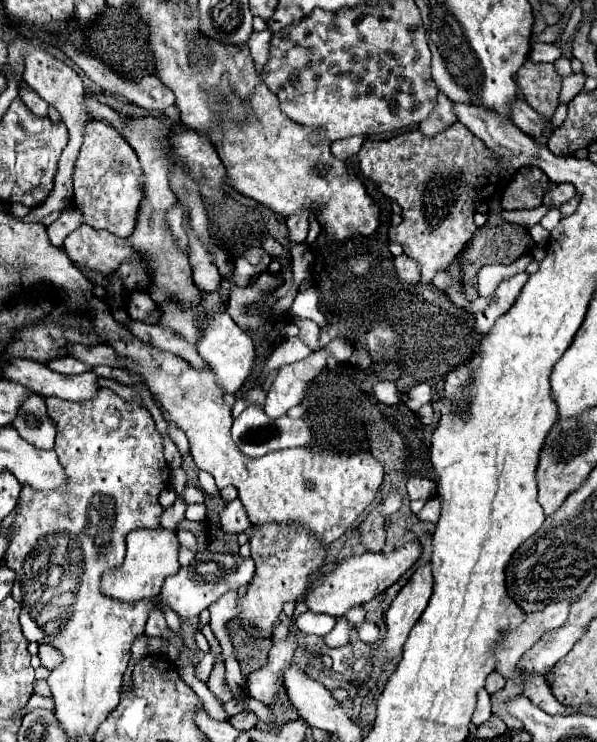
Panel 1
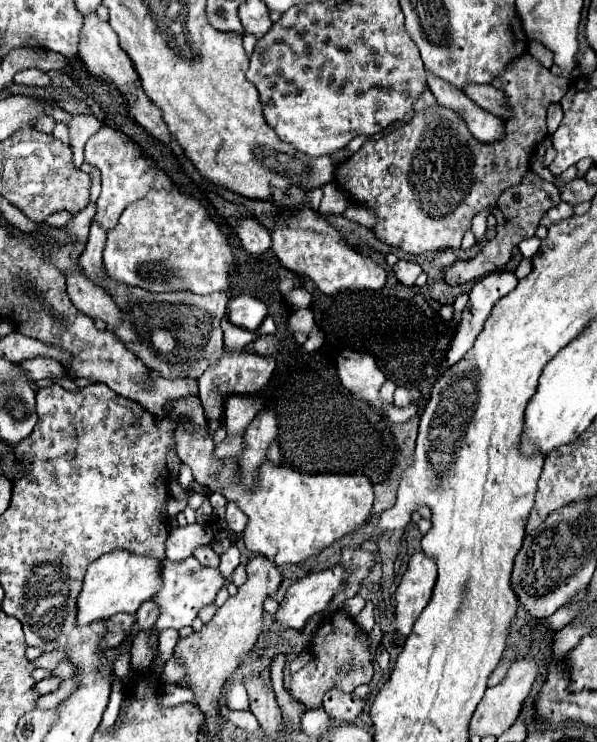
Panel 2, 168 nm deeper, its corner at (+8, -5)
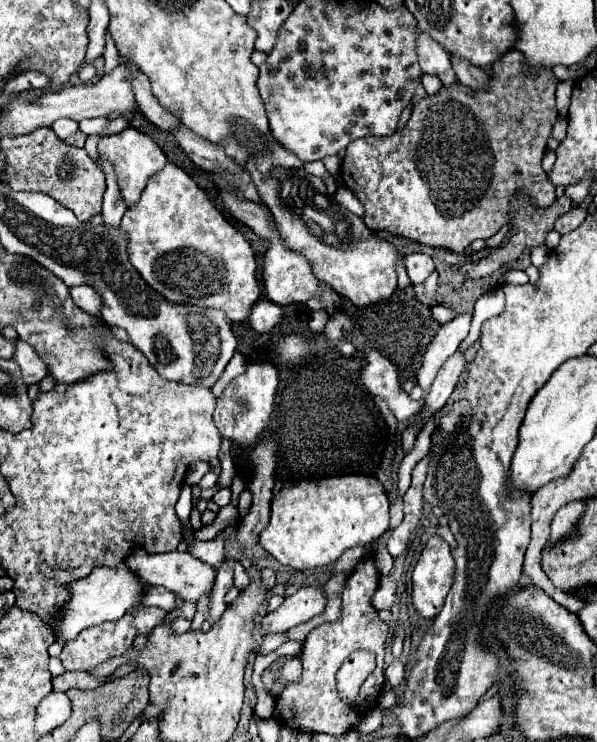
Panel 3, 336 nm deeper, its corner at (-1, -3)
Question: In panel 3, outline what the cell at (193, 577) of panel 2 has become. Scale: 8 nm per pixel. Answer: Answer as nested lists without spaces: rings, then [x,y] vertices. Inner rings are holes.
[[[135,547],[127,559],[125,559],[127,567],[143,581],[149,585],[161,585],[173,593],[177,593],[183,601],[193,601],[197,603],[197,599],[205,593],[209,593],[213,589],[213,581],[215,581],[215,571],[213,567],[209,567],[207,563],[195,559],[191,553],[179,553],[179,551],[171,551],[171,553],[161,553],[161,555],[149,555],[143,547]]]

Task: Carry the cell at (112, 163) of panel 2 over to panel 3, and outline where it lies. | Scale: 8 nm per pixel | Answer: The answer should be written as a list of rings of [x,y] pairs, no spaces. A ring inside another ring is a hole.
[[[127,127],[125,131],[121,131],[117,135],[101,137],[99,151],[103,151],[107,155],[107,159],[111,159],[111,163],[113,163],[117,179],[119,179],[119,189],[121,189],[121,195],[123,195],[127,207],[131,207],[139,201],[141,191],[147,185],[147,179],[155,171],[159,171],[159,167],[163,167],[163,163],[167,163],[167,157],[161,151],[161,147],[153,139],[149,139],[145,133],[137,131],[135,127]]]

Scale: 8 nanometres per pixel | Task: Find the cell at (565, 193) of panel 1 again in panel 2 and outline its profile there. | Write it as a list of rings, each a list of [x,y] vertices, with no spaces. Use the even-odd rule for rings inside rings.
[[[560,201],[556,207],[552,207],[552,209],[548,209],[548,211],[544,213],[540,225],[550,227],[552,223],[556,223],[556,221],[560,221],[560,219],[566,219],[566,217],[570,217],[570,215],[574,215],[574,213],[572,213],[572,205],[566,203],[566,201]]]

